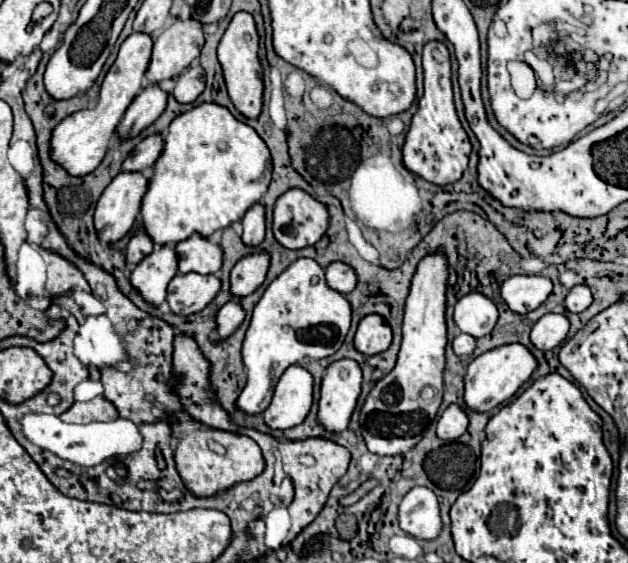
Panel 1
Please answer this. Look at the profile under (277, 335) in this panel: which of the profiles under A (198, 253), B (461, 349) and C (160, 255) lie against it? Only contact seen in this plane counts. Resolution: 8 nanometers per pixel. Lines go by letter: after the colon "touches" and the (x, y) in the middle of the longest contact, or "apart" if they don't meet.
A: apart
B: apart
C: apart

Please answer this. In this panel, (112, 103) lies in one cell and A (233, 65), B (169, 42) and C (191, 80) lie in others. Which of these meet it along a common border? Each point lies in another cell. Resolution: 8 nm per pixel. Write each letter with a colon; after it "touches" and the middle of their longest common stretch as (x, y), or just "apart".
A: apart
B: touches (149, 59)
C: apart

